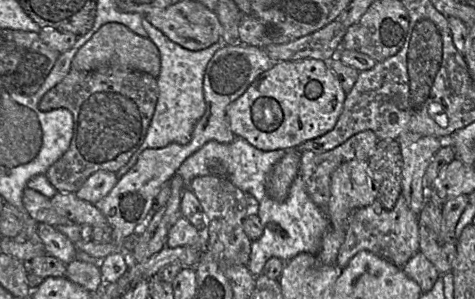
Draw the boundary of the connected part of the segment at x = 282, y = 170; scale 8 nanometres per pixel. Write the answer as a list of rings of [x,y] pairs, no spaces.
[[[296,150],[287,151],[288,153],[272,167],[265,180],[266,193],[278,202],[286,200],[290,187],[299,174],[301,153]]]

